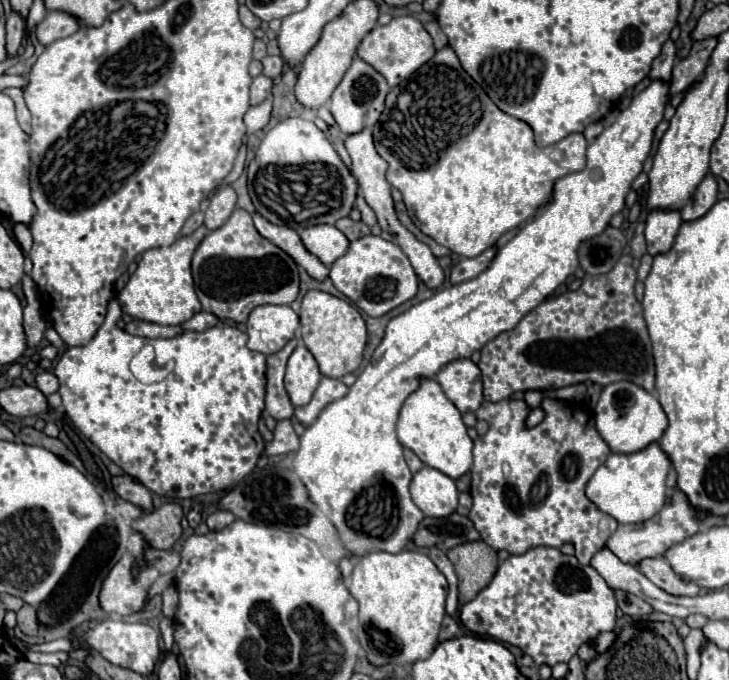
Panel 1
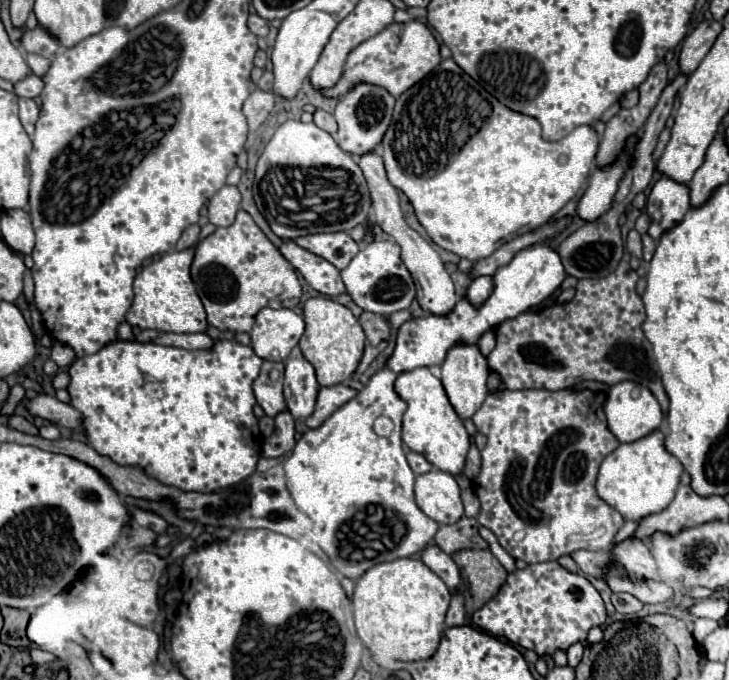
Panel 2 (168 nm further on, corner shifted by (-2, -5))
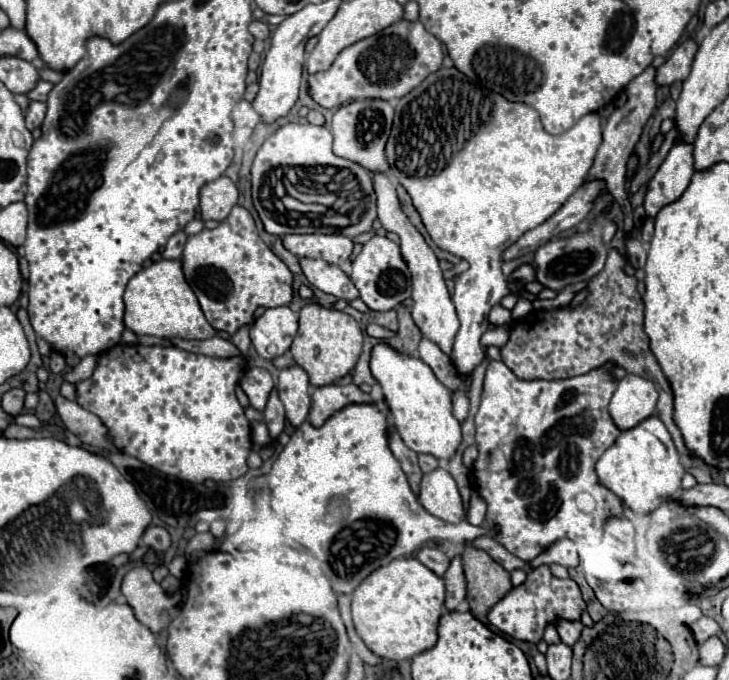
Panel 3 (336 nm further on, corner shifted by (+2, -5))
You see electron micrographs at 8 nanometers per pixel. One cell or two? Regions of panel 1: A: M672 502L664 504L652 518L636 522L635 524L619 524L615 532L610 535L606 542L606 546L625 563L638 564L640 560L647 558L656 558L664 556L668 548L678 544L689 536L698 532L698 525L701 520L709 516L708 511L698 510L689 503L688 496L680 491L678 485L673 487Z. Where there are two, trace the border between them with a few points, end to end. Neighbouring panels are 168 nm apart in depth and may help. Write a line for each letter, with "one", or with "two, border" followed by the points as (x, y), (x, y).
A: one

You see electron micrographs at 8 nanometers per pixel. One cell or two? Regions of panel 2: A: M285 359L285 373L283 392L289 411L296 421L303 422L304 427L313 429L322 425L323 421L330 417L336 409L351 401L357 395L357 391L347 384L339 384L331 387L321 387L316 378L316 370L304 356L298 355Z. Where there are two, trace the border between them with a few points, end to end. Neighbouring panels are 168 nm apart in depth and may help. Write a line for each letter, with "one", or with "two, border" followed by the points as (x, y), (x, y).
A: two, border (321, 387), (317, 391), (313, 410), (302, 421)

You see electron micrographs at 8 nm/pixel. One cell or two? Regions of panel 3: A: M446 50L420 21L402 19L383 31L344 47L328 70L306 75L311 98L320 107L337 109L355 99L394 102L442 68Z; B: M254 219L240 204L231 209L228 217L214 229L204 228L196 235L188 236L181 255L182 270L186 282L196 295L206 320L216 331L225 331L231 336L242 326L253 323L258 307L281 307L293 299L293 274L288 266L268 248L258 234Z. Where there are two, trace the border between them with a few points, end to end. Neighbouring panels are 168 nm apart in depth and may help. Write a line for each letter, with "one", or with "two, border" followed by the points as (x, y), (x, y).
A: one
B: one

